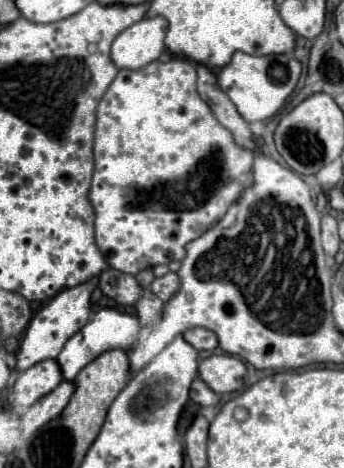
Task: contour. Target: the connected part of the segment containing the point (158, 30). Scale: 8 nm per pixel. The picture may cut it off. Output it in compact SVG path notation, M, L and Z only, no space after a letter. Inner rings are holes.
M162 16L144 18L122 34L116 36L112 42L110 58L118 70L140 70L146 64L160 58L164 50L164 34L168 22Z

